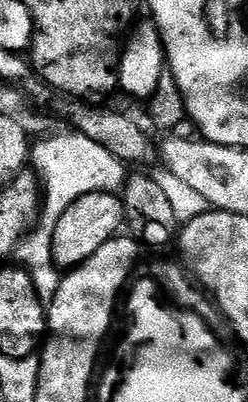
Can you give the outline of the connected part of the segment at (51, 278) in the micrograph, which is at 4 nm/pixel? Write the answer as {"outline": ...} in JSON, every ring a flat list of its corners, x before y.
{"outline":[[77,132,42,136,32,146,32,166,40,179,42,213,36,225,18,244,17,265,29,271,36,292,43,303,49,304,56,296,60,281,60,271,54,266,52,256,53,230,70,204,90,192,121,191,127,177,127,163,102,148,100,144]]}

